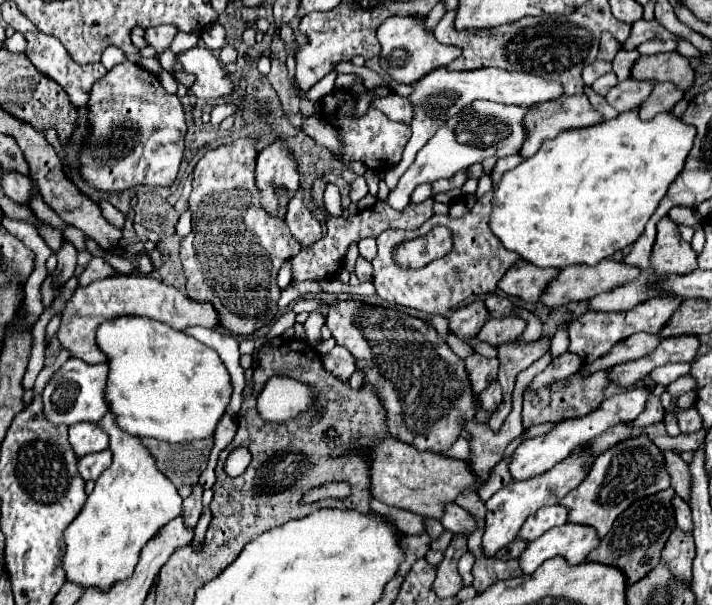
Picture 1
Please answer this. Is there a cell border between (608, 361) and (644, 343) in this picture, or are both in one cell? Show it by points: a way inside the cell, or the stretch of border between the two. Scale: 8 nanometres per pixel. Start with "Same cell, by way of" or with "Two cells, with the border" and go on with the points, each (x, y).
Same cell, by way of (626, 355)

